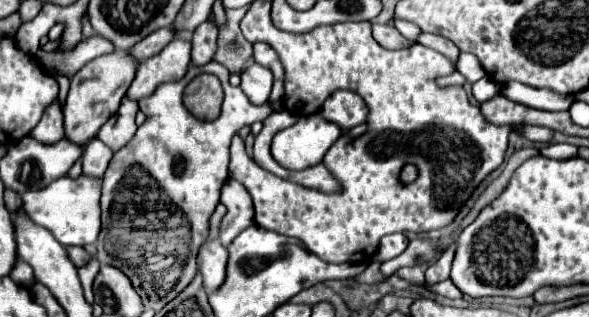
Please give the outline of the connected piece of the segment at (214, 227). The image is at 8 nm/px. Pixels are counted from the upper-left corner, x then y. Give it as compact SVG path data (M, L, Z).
M218 204L216 210L214 210L214 214L212 214L212 218L210 218L210 238L214 238L218 234L218 224L220 224L220 220L222 220L224 214L226 214L226 206Z

